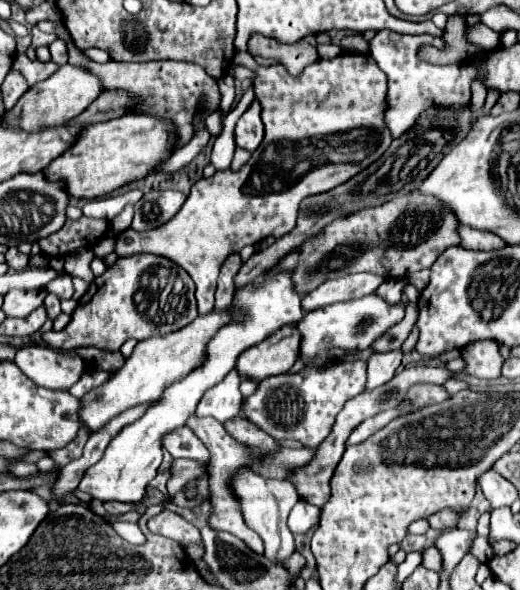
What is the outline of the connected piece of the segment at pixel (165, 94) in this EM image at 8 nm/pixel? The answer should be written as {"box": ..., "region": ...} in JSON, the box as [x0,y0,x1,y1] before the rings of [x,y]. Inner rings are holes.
{"box":[37,22,219,146],"region":[[[39,22],[37,24],[41,32],[53,34],[61,40],[67,42],[69,48],[69,64],[75,66],[85,66],[91,72],[95,72],[103,86],[109,88],[123,88],[123,90],[131,90],[139,96],[145,96],[145,100],[141,104],[137,104],[137,112],[139,114],[155,114],[155,116],[163,116],[163,118],[171,118],[177,130],[177,146],[183,146],[191,140],[193,136],[193,116],[195,110],[199,106],[205,108],[205,114],[211,114],[213,110],[219,108],[219,90],[217,90],[217,82],[197,64],[191,62],[175,62],[175,60],[157,60],[157,62],[145,62],[145,64],[129,64],[129,62],[107,62],[107,64],[97,64],[93,60],[89,60],[87,56],[83,56],[83,52],[79,52],[77,48],[71,48],[71,40],[67,36],[67,30],[63,24],[59,22]],[[205,96],[205,100],[201,102],[201,98]]]}

